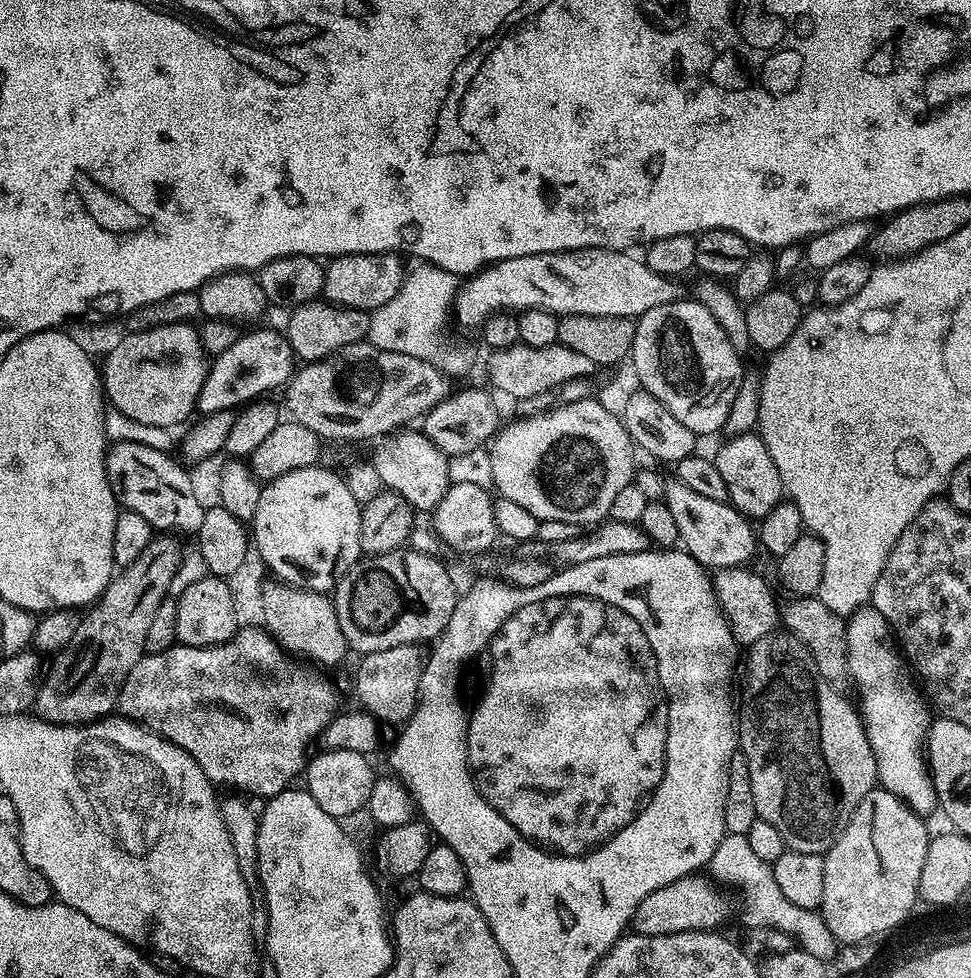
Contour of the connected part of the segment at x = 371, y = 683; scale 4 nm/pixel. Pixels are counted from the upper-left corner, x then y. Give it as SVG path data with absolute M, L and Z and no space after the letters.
M407 644L406 646L390 646L390 650L378 650L366 652L359 657L360 665L356 668L356 696L361 700L363 711L371 713L377 721L385 725L403 725L414 714L416 701L420 695L420 683L426 663L425 649L419 644Z

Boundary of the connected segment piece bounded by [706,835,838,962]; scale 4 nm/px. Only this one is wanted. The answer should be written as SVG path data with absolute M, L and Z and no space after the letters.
M725 835L706 868L707 871L712 871L711 879L717 885L725 884L740 895L740 920L746 927L781 931L782 934L790 936L798 947L806 950L806 954L814 954L814 958L825 962L834 960L838 942L834 934L830 934L830 926L826 926L824 917L817 909L794 906L794 902L789 902L782 895L778 882L774 882L772 865L756 857L747 836Z

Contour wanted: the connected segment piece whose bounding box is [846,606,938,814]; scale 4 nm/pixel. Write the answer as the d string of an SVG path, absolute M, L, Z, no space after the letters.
M865 606L857 609L847 617L846 627L848 630L848 675L851 683L853 685L856 683L856 688L860 691L858 711L864 722L864 733L868 736L870 746L876 755L876 775L879 783L904 801L913 812L925 814L924 812L933 811L935 813L938 808L936 791L932 785L932 778L928 775L926 763L926 741L930 727L929 701L922 695L914 679L913 669L898 651L898 641L891 626L886 622L886 618L882 618L882 614L878 614L876 608Z

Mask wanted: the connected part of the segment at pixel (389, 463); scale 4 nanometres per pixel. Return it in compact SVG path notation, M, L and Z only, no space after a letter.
M397 430L385 437L376 454L372 456L381 485L408 501L415 511L433 511L449 485L449 459L434 446L432 439L423 431Z

